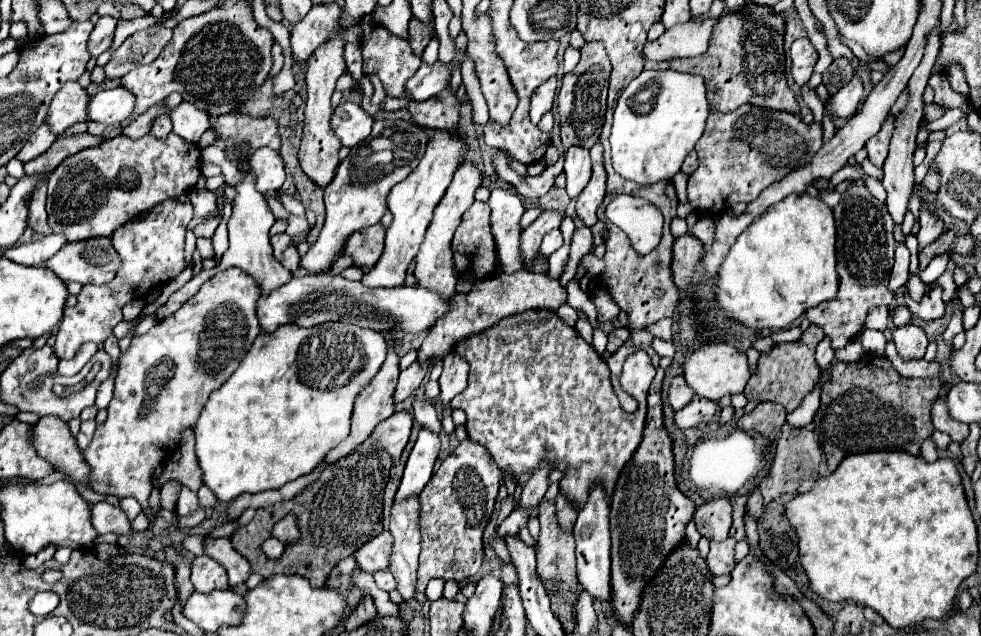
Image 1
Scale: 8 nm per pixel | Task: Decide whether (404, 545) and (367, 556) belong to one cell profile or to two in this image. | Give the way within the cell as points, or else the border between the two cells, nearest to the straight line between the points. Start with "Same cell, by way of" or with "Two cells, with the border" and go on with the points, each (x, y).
Two cells, with the border (388, 530), (394, 536), (394, 548), (392, 549), (390, 555), (390, 564), (388, 568)

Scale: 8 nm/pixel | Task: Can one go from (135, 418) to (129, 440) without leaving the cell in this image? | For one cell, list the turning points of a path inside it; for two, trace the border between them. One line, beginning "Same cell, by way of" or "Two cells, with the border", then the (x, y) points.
Same cell, by way of (137, 429)

